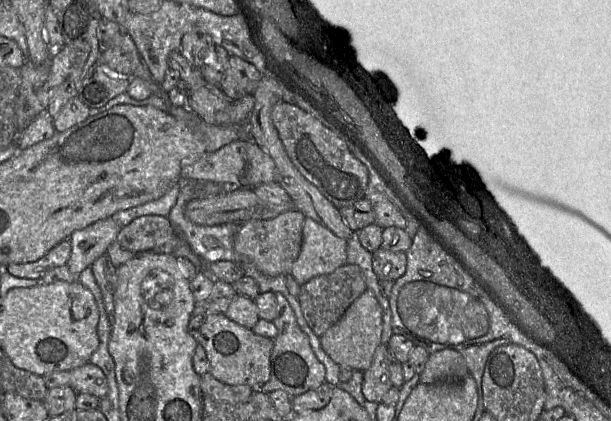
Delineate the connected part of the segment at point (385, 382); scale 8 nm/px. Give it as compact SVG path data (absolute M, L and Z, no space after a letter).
M381 344L375 351L371 366L363 372L362 393L375 403L381 403L383 396L393 387L386 364L388 344Z

